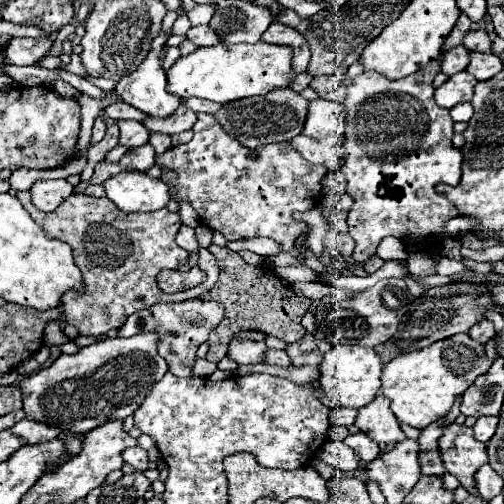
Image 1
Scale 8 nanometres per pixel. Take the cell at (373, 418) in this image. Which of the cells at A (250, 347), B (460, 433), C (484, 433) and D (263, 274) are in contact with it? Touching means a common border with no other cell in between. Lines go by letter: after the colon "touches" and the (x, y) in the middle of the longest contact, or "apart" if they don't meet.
A: apart
B: apart
C: apart
D: apart

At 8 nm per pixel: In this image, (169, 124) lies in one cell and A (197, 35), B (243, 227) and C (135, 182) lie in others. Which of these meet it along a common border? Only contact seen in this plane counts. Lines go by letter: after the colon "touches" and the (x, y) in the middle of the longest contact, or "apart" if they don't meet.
A: apart
B: touches (194, 122)
C: apart

